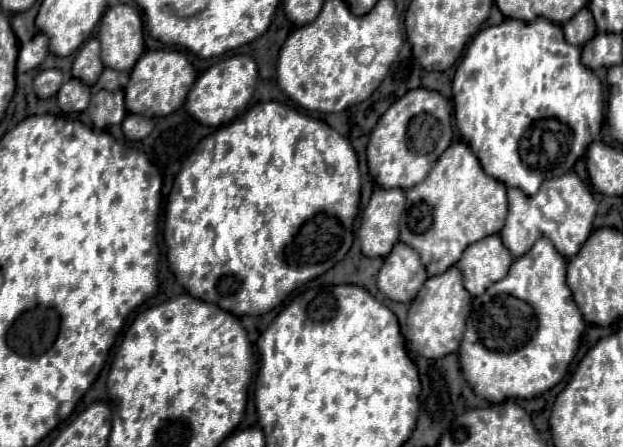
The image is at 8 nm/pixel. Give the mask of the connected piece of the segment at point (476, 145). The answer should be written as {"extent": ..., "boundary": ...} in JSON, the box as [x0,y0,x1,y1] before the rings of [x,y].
{"extent":[453,17,605,195],"boundary":[[[537,17],[531,23],[505,19],[499,25],[481,29],[469,43],[455,71],[453,103],[459,133],[463,135],[465,143],[469,143],[471,151],[477,155],[485,173],[505,183],[507,187],[521,189],[525,195],[535,195],[543,181],[543,173],[531,171],[527,165],[521,163],[519,157],[519,139],[533,121],[555,117],[561,123],[569,125],[575,133],[575,139],[581,139],[581,155],[585,153],[587,145],[599,137],[604,121],[605,101],[601,81],[593,75],[591,69],[581,65],[581,47],[569,45],[563,37],[561,25],[551,23],[543,17]]]}

